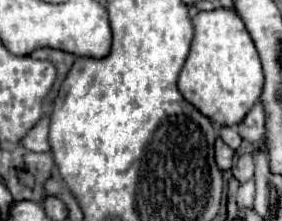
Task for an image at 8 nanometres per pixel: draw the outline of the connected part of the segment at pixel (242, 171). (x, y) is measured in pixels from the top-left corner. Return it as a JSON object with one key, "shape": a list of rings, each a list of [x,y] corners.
{"shape":[[[243,154],[243,156],[237,160],[237,164],[233,166],[233,176],[243,184],[243,182],[247,182],[247,180],[253,178],[253,168],[255,168],[253,156],[251,156],[251,154]]]}

